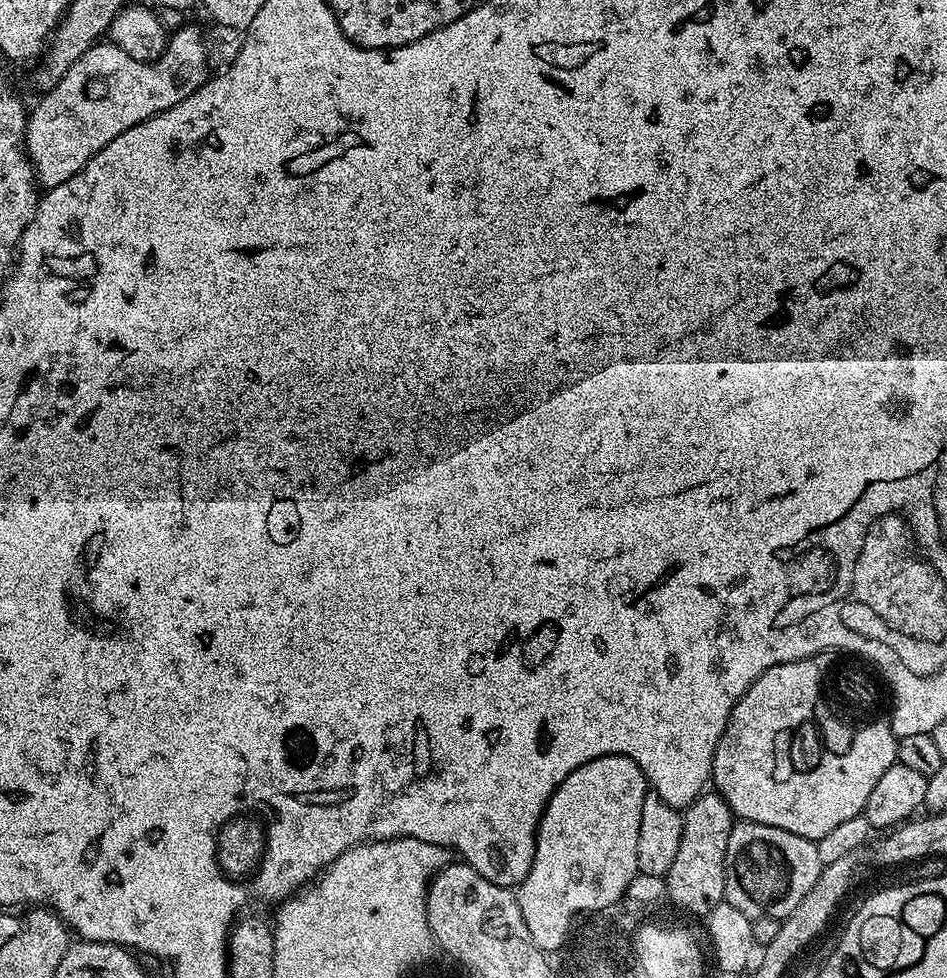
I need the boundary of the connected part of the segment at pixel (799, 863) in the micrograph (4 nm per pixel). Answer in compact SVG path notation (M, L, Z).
M737 819L730 830L730 842L728 843L728 853L726 854L726 862L724 863L724 898L727 904L735 906L737 910L742 910L742 914L746 914L750 918L757 916L774 916L783 918L794 910L809 893L810 888L818 880L818 876L822 869L820 859L818 858L818 850L815 843L806 838L802 838L798 834L790 834L790 830L778 830L778 826L766 826L762 822L750 822L749 820Z

